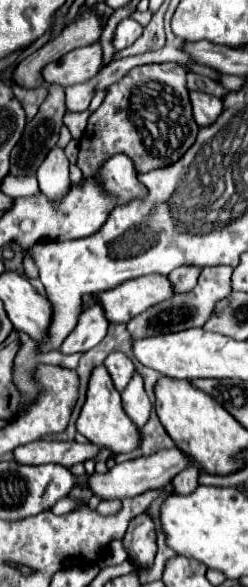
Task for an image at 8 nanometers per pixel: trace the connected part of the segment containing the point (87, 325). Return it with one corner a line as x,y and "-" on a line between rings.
99,304
89,306
87,310
83,310
75,330
61,344
61,352
71,354
71,352
91,350
105,338
107,328
109,328
109,320
107,320
103,308

